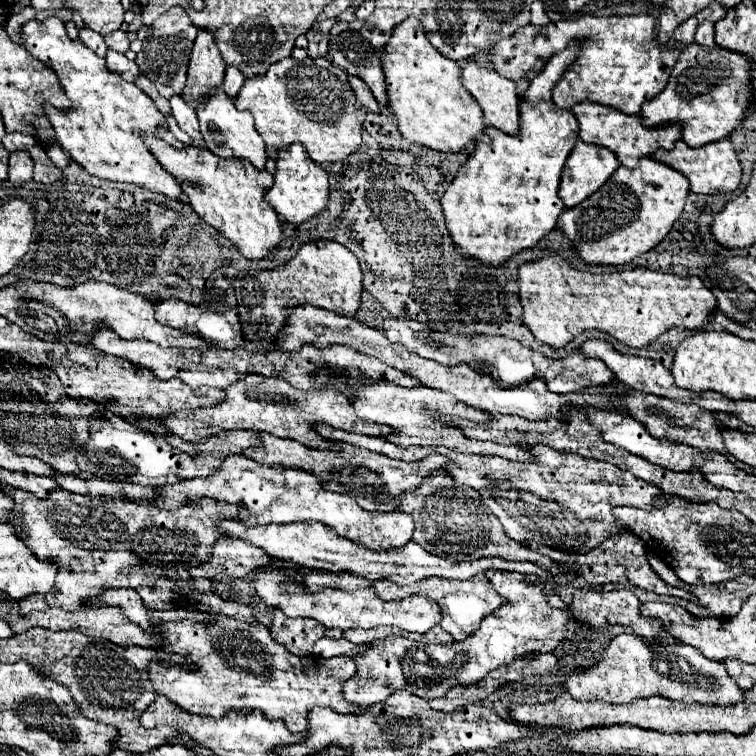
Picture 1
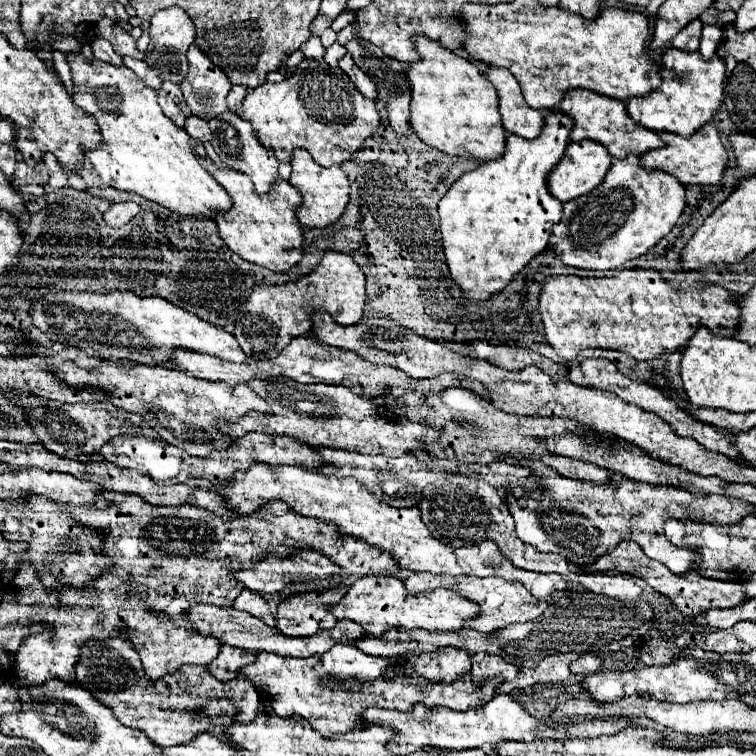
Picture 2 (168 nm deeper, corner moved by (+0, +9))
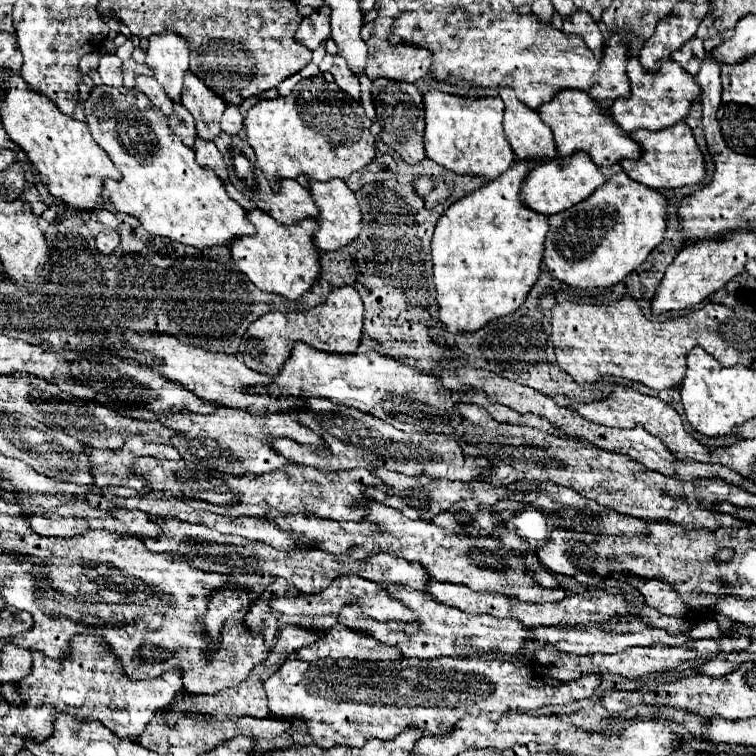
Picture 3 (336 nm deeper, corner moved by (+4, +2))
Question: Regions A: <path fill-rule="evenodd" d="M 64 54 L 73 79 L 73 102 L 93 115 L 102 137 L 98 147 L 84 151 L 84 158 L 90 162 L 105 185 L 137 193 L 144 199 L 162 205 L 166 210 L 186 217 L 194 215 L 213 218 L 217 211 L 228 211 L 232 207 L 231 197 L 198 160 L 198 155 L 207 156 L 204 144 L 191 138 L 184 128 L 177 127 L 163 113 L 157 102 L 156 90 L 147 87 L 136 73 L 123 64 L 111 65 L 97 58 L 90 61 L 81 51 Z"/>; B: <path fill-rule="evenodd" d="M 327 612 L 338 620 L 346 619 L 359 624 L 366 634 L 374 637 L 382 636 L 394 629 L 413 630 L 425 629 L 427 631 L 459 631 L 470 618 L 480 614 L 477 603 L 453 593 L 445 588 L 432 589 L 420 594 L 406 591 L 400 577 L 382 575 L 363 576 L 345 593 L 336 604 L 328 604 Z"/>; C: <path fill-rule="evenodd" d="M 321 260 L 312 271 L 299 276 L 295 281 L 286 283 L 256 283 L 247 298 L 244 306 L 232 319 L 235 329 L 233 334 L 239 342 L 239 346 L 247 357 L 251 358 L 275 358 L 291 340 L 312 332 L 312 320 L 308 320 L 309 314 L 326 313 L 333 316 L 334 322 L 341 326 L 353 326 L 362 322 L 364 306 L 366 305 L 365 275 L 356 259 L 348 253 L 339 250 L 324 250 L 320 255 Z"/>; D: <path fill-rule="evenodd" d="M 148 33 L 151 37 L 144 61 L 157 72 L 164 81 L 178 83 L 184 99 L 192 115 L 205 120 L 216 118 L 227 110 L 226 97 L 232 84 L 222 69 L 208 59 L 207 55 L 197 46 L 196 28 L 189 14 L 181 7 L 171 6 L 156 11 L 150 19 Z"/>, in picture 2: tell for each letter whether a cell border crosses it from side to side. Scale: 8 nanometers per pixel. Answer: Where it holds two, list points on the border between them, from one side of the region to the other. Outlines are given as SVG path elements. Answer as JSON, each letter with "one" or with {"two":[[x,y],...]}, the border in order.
{"A":"one","B":"one","C":"one","D":{"two":[[193,42],[186,51],[187,72],[179,84]]}}

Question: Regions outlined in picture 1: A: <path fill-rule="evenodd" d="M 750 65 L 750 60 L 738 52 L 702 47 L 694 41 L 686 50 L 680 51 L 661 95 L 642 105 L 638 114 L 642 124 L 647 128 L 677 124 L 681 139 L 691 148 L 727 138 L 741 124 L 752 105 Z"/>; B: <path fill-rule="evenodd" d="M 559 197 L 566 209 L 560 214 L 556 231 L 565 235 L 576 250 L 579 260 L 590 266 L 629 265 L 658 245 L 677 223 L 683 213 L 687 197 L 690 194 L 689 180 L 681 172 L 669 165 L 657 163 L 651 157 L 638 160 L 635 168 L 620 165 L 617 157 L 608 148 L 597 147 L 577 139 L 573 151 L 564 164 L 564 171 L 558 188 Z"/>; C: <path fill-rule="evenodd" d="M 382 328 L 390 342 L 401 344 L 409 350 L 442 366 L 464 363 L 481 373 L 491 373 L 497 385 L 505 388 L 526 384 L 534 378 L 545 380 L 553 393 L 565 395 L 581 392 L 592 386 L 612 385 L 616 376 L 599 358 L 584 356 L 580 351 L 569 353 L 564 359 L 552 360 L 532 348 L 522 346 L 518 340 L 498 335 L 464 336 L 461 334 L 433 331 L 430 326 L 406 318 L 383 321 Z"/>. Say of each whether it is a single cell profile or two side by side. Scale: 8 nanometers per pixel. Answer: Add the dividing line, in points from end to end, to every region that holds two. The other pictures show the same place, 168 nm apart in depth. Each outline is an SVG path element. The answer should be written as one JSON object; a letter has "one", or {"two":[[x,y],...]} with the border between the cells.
{"A":"one","B":{"two":[[620,165],[592,194],[576,205],[566,208]]},"C":"one"}

